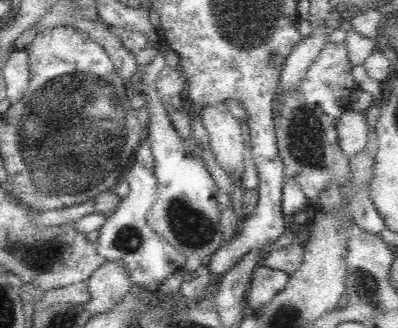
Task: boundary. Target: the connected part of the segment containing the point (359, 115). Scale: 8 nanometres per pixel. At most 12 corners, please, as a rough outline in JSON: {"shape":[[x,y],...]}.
{"shape":[[366,112],[342,113],[339,146],[348,156],[365,147],[370,133]]}

